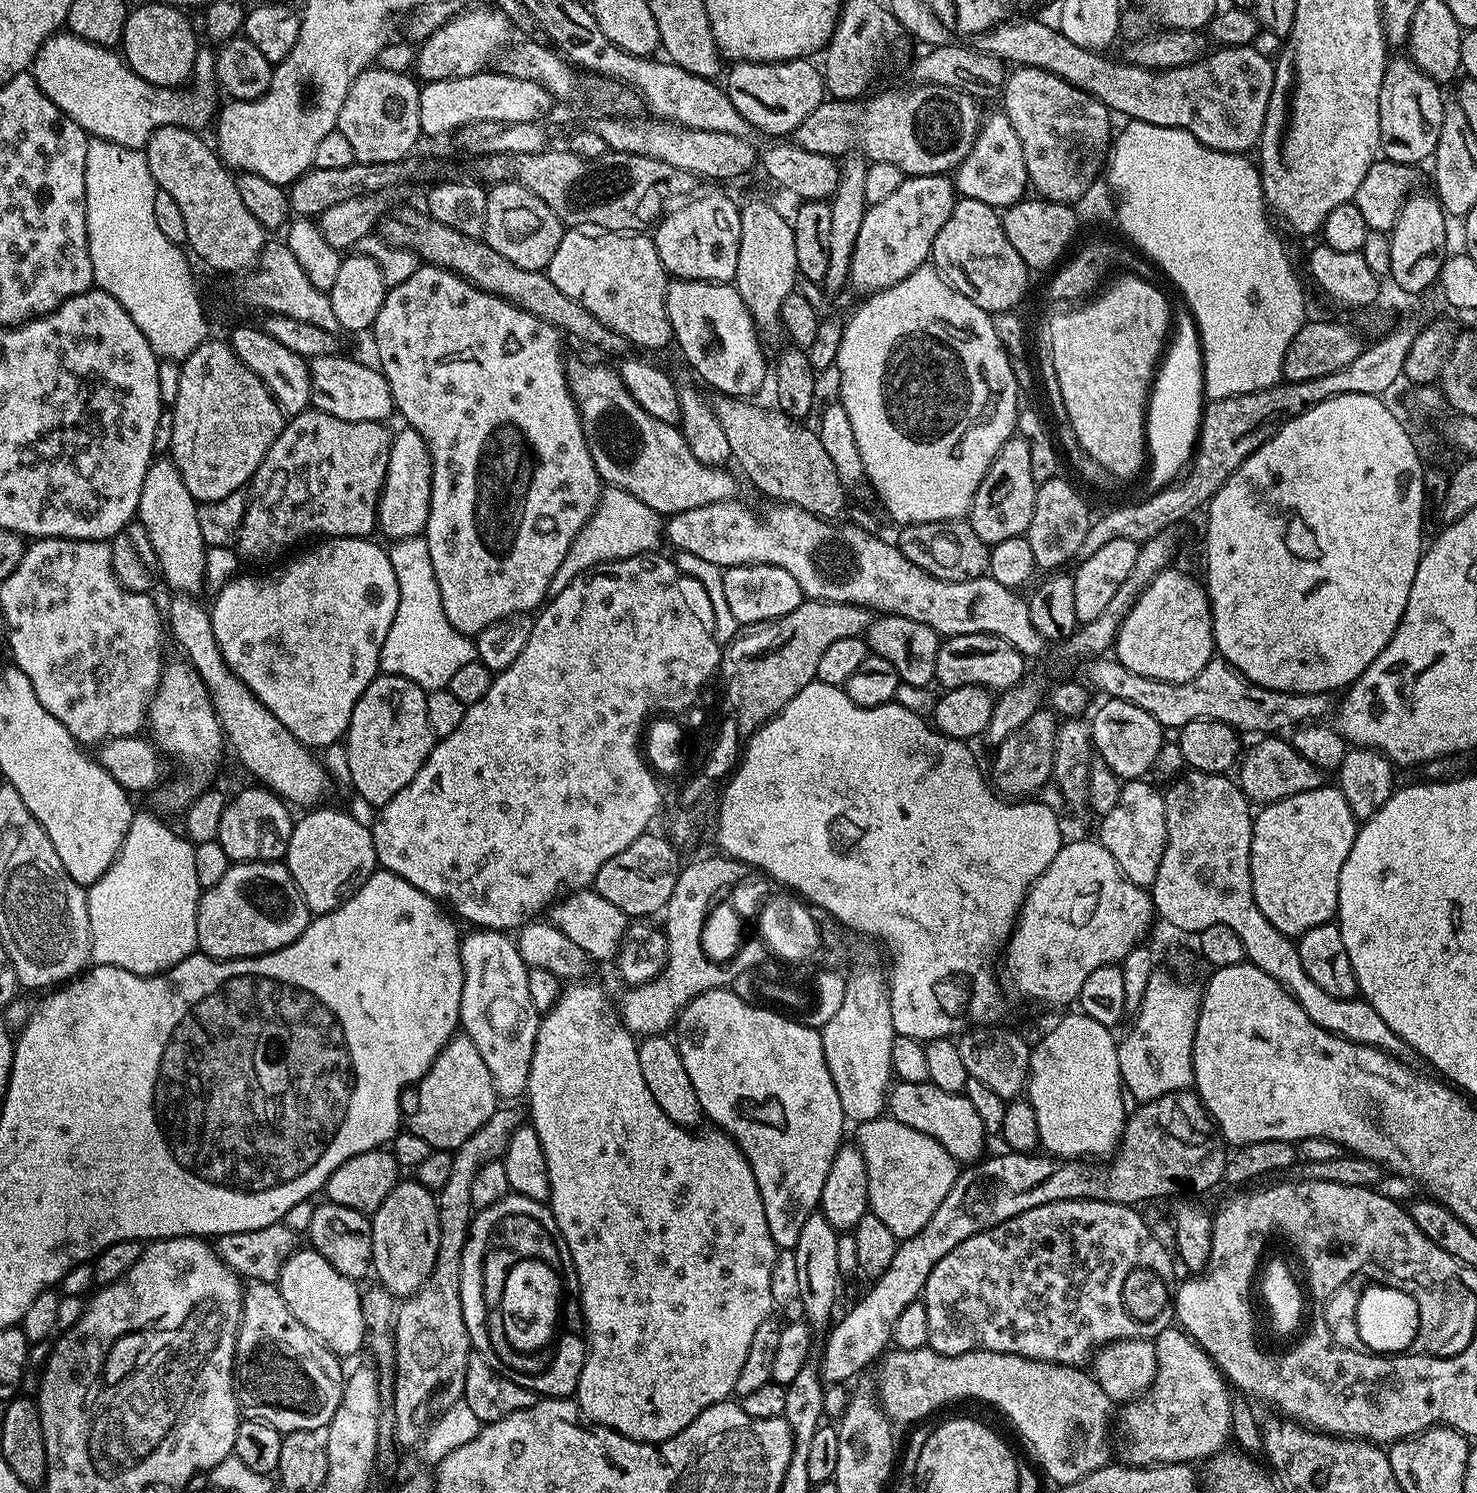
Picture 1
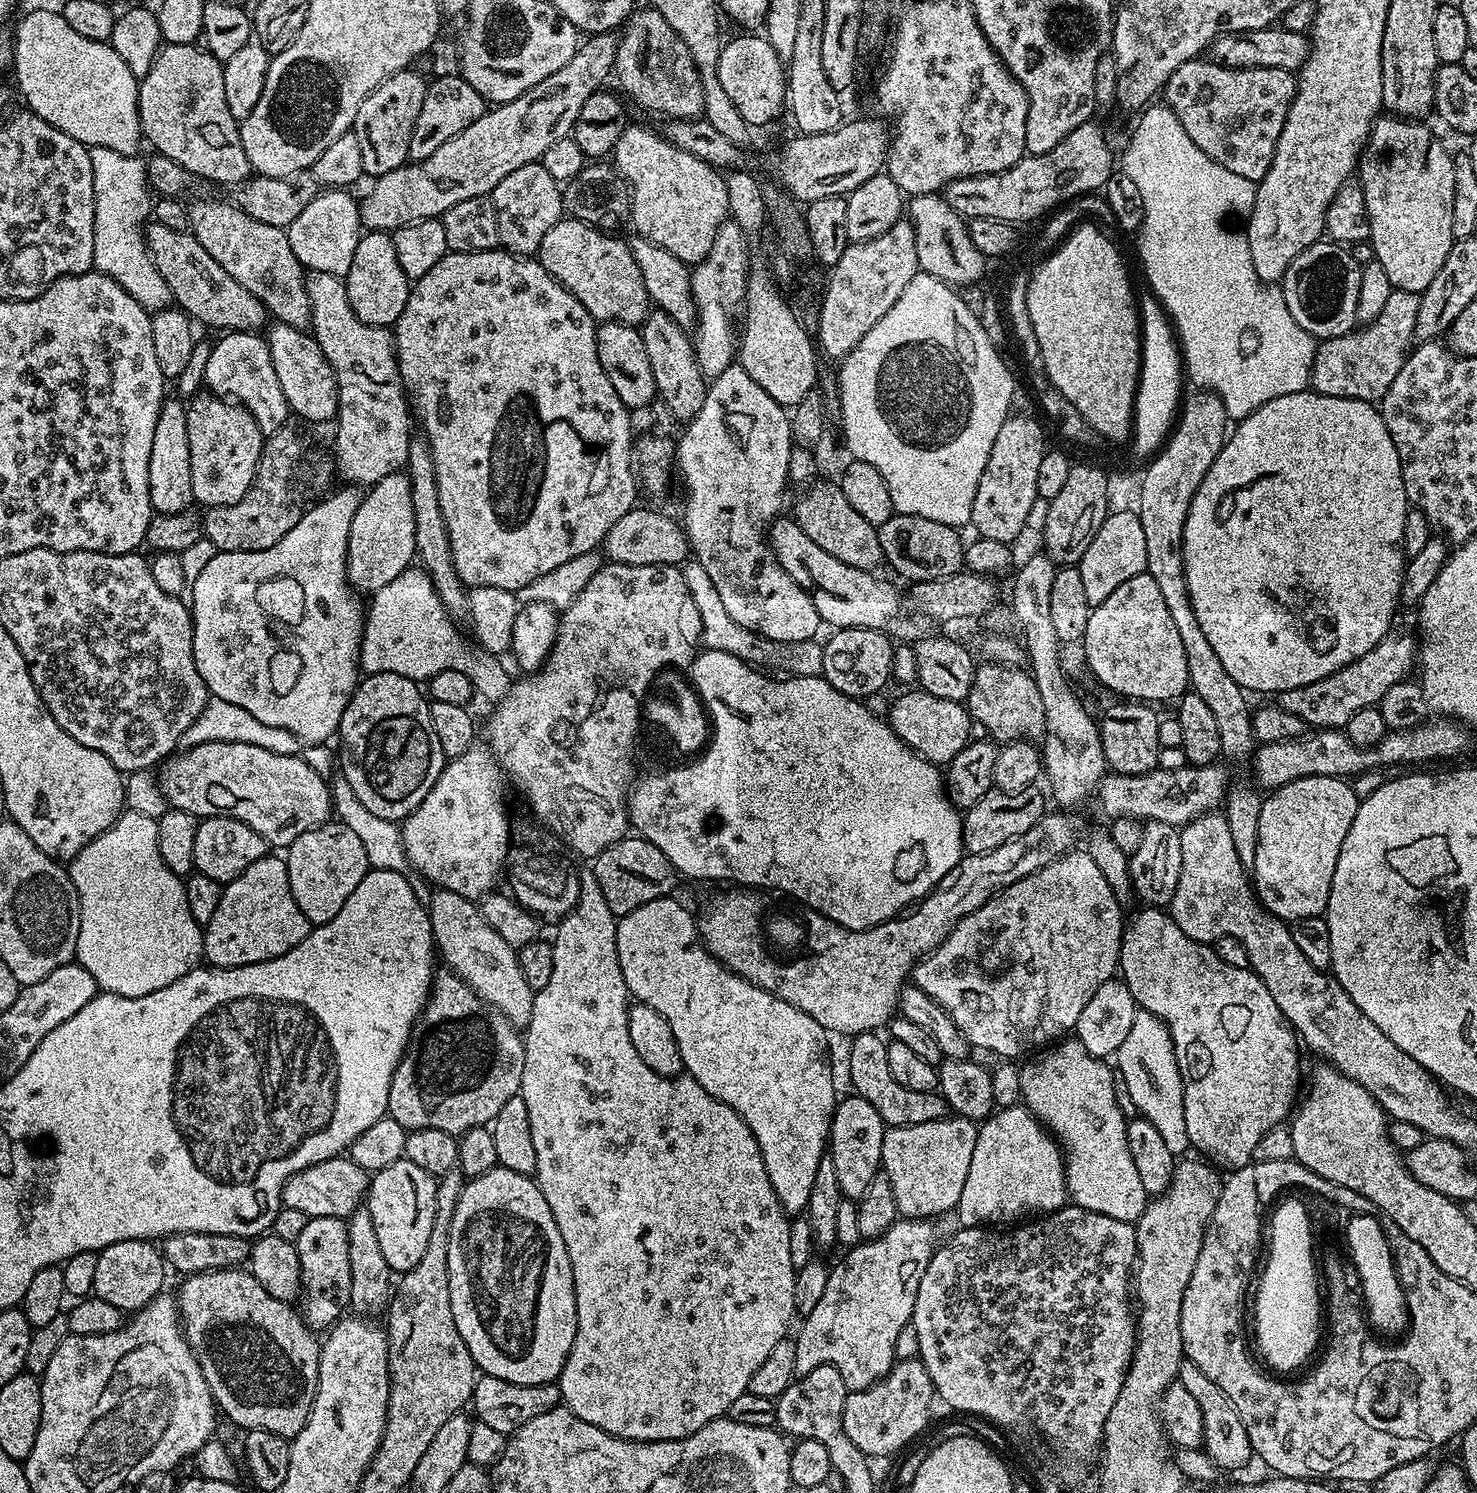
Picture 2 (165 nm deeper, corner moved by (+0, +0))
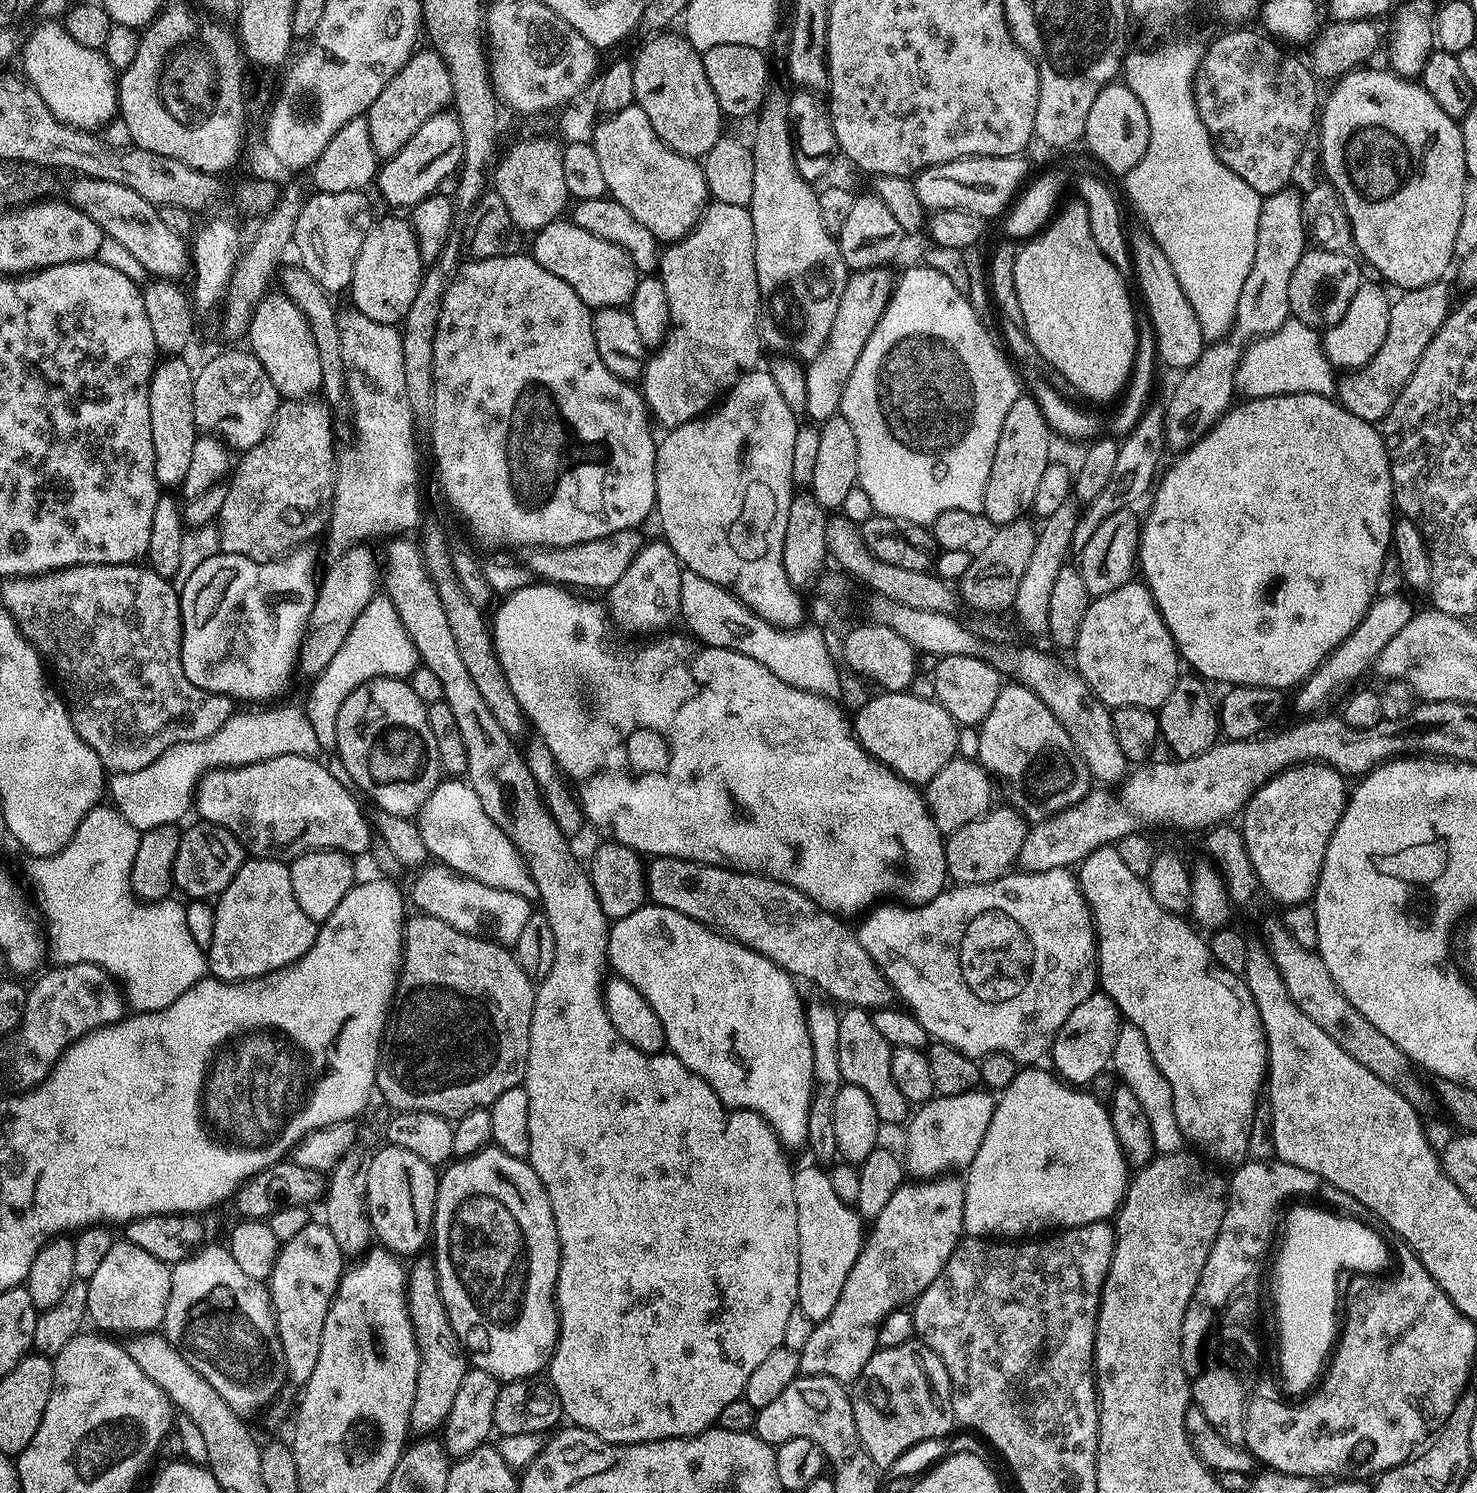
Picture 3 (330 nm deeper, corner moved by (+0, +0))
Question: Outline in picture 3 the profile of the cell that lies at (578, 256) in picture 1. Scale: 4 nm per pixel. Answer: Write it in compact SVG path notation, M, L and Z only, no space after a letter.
M571 219L550 222L535 233L533 240L536 241L530 248L530 255L546 266L550 274L558 274L558 278L562 278L589 308L622 308L634 298L638 273L631 256L602 238L594 238L594 234L582 230Z

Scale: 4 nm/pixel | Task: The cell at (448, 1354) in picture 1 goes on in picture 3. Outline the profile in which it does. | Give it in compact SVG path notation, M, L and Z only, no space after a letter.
M424 1258L411 1261L412 1268L410 1264L408 1272L408 1313L416 1330L416 1344L420 1347L420 1370L411 1414L411 1431L432 1434L435 1428L437 1431L448 1419L450 1406L454 1406L458 1386L462 1386L462 1378L469 1370L470 1361L446 1314L446 1306L440 1297L436 1265L431 1259L420 1259Z

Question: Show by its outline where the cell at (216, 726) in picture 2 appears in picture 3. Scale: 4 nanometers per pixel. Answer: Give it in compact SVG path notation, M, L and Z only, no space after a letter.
M290 704L286 708L266 712L235 711L226 726L210 738L198 742L178 742L166 754L154 758L150 766L133 772L117 772L110 780L111 803L140 832L149 832L158 826L179 825L180 819L194 808L196 788L210 772L221 768L242 768L286 754L319 757L320 736L312 725L313 717L303 707Z

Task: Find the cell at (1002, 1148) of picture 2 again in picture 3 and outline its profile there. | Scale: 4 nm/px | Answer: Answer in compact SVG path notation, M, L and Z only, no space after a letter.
M1040 1066L1021 1067L1014 1082L999 1093L986 1138L982 1138L974 1162L966 1169L964 1230L969 1237L1032 1238L1049 1230L1108 1222L1124 1202L1130 1165L1114 1132L1105 1101L1095 1100L1088 1090L1081 1090L1042 1069Z

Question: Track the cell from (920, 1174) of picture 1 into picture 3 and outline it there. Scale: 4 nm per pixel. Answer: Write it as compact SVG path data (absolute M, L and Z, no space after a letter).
M977 1090L953 1096L935 1095L931 1100L919 1105L907 1121L908 1156L906 1168L916 1178L935 1178L951 1173L952 1168L967 1169L986 1138L990 1118L994 1118L997 1097L988 1090Z

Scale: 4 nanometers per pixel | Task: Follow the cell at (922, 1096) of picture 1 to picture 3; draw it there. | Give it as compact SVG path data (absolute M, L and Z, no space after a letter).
M845 1007L840 1012L838 1022L838 1070L842 1070L842 1078L845 1084L858 1086L874 1102L874 1110L878 1110L878 1118L881 1125L903 1125L910 1116L910 1105L898 1086L894 1086L894 1077L890 1074L890 1054L892 1045L878 1034L874 1027L872 1012L867 1008Z

